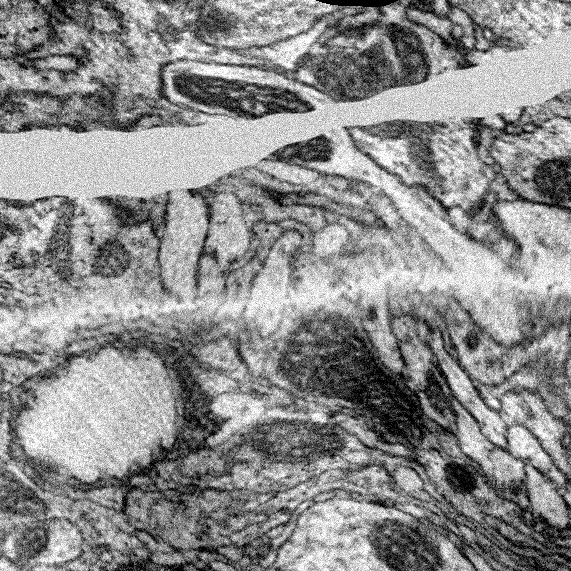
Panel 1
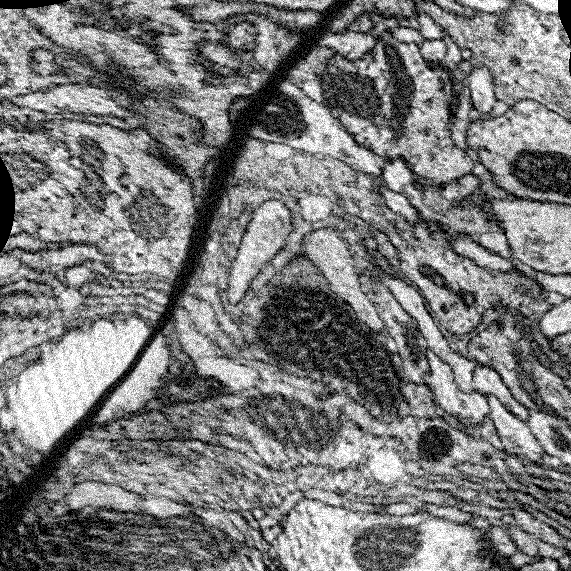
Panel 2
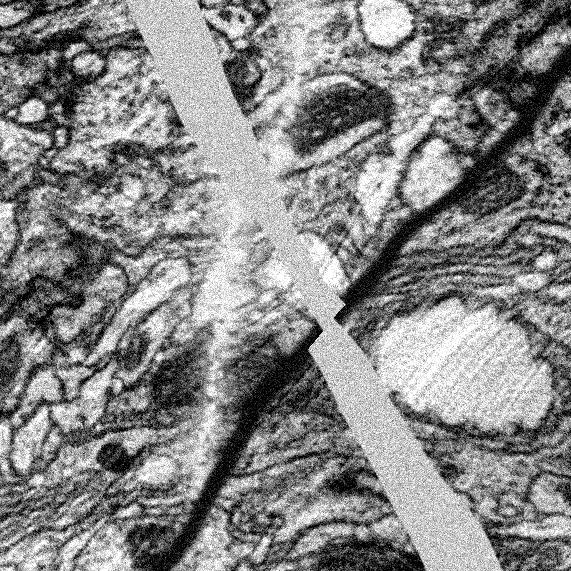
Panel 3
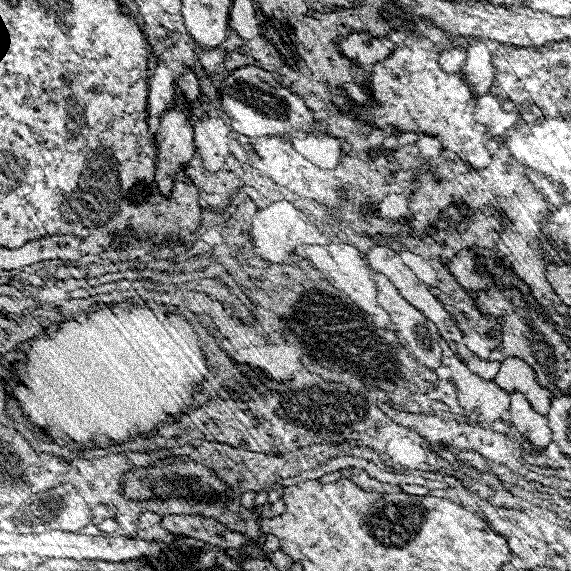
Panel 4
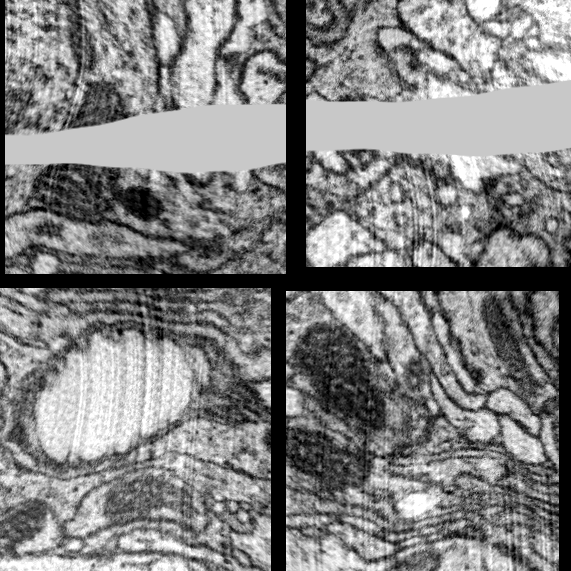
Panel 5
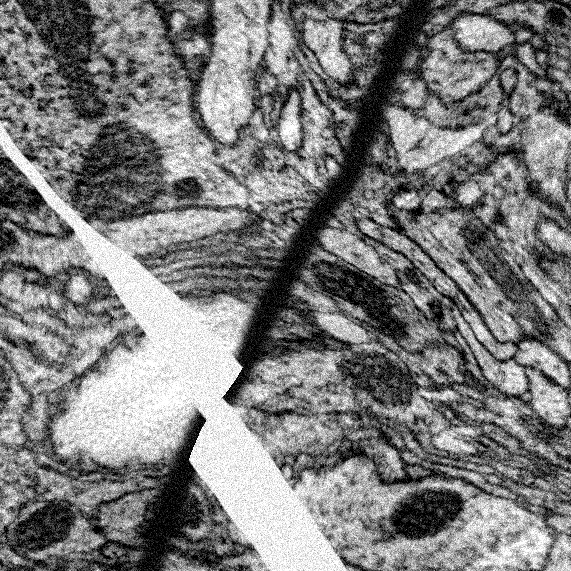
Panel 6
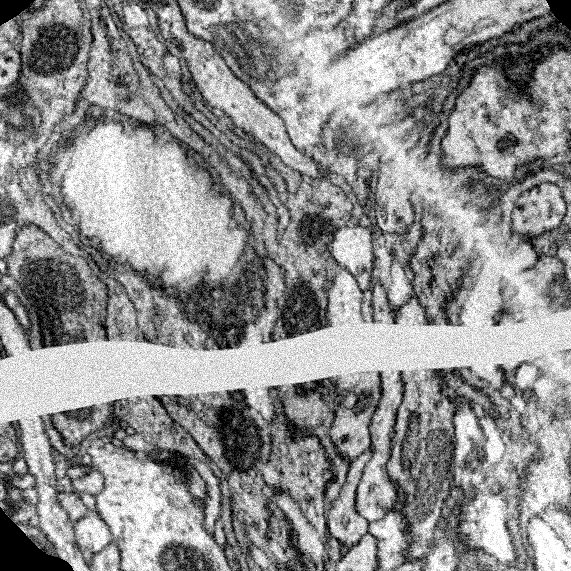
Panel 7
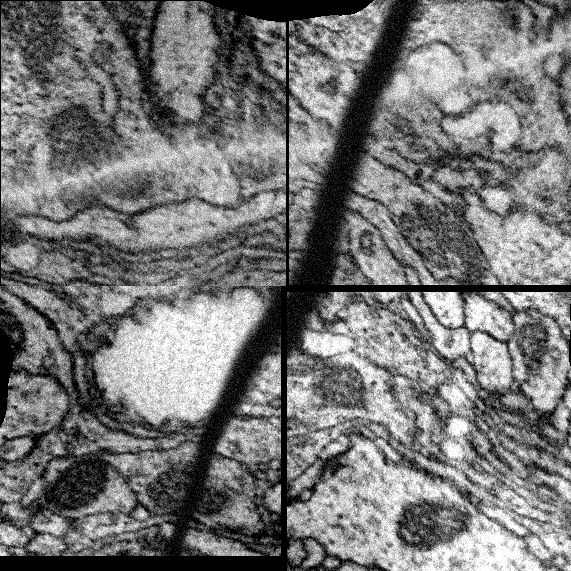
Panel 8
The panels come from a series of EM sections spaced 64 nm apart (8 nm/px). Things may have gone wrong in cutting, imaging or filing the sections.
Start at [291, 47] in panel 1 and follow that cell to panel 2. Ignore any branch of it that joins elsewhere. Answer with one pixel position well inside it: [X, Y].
[352, 46]

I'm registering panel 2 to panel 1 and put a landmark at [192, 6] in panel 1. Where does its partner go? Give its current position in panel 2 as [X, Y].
[250, 35]

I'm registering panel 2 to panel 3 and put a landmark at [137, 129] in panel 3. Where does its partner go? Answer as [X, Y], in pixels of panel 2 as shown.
[396, 118]

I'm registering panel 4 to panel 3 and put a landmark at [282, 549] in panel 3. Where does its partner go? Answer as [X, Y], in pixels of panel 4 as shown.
[240, 534]

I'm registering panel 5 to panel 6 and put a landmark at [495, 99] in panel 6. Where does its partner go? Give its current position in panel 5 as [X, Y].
[503, 63]

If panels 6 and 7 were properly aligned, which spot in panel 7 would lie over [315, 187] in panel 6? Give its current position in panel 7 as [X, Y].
[370, 193]

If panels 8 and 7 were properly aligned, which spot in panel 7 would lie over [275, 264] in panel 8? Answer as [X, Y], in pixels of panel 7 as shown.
[270, 196]

